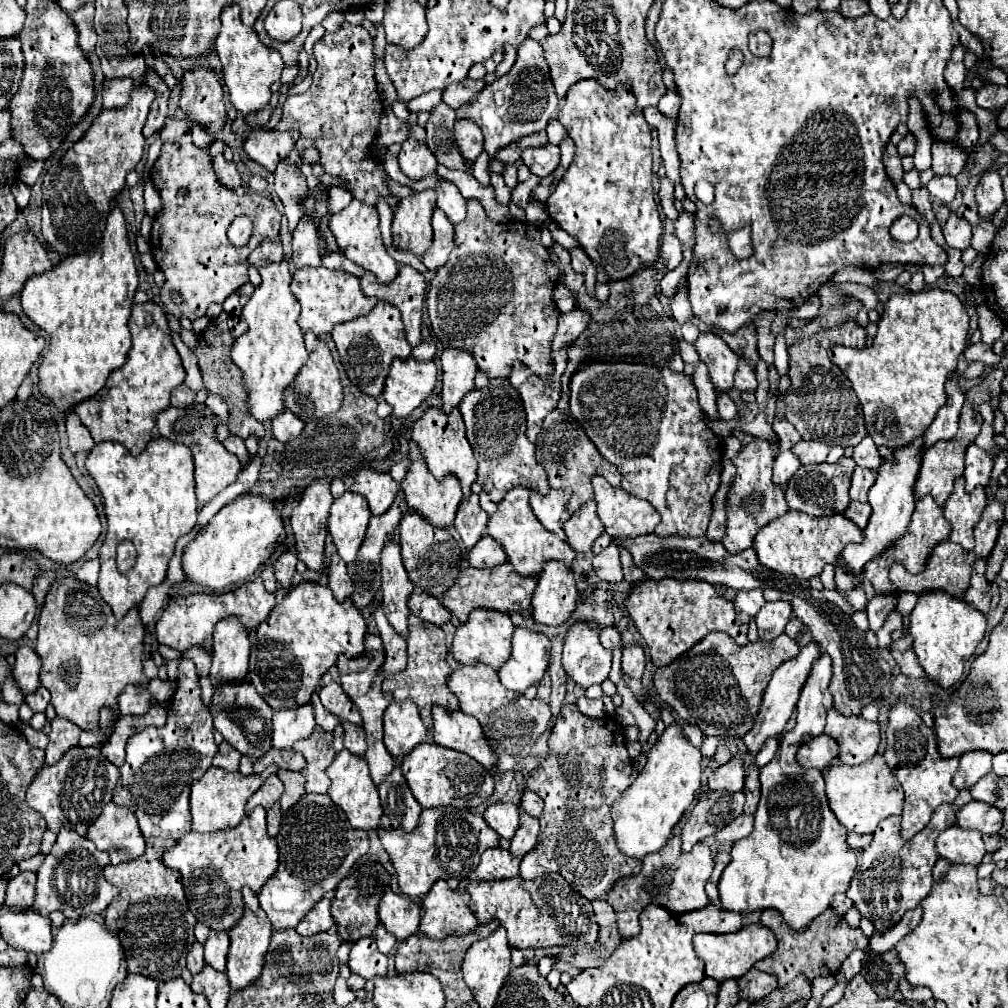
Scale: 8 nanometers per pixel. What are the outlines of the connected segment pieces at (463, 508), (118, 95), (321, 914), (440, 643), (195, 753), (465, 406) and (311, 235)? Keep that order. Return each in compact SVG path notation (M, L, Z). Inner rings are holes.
M471 493L469 497L463 497L455 515L455 529L459 531L467 549L473 549L477 539L481 539L481 535L487 533L485 531L487 521L489 521L489 515L481 509L479 497L475 493Z
M119 77L119 79L105 79L101 85L101 97L103 97L103 107L121 107L129 101L133 89L133 81L129 77Z
M321 899L319 903L315 903L315 907L301 919L301 923L295 927L297 933L301 935L315 935L319 931L327 931L331 925L335 925L331 911L329 911L331 901L329 899Z
M409 615L409 637L407 637L407 667L403 671L397 671L395 675L385 677L383 681L383 691L391 691L391 695L397 701L411 699L417 703L421 719L425 727L431 727L431 705L443 705L445 709L457 709L457 697L451 693L447 687L447 677L451 675L451 667L445 661L447 657L447 643L445 643L445 633L439 625L425 623L417 619L415 615Z
M191 667L191 673L181 673L177 679L165 727L145 727L129 739L121 779L113 791L113 803L129 807L135 813L145 839L181 839L191 831L189 787L211 767L215 753L217 743L213 741L213 717L201 699L197 667Z
M489 379L487 387L471 389L459 403L459 411L465 421L469 445L479 463L477 483L483 487L483 491L489 493L491 501L497 503L515 485L549 491L547 473L537 463L535 445L525 435L525 407L519 393L511 387L507 379Z
M305 213L293 231L293 255L291 261L297 267L303 265L321 265L321 255L319 255L319 233L315 225L313 213Z

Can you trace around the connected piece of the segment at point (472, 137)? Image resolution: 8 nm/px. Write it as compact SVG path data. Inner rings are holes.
M457 119L453 133L455 133L455 141L457 141L461 153L465 153L469 163L473 163L477 159L477 155L483 151L481 129L469 119Z

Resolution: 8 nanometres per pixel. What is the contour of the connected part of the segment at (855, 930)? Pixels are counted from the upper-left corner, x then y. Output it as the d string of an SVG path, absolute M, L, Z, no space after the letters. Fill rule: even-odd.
M833 907L825 909L815 921L811 921L811 925L807 925L801 931L791 931L791 927L785 923L783 915L775 909L765 909L761 913L761 923L775 931L779 943L777 943L777 949L773 955L755 963L755 969L773 973L777 977L779 987L785 987L799 975L807 977L809 981L813 981L815 977L835 975L851 951L867 949L867 945L869 945L869 939L863 935L863 931L859 927L849 927L845 917L835 913Z

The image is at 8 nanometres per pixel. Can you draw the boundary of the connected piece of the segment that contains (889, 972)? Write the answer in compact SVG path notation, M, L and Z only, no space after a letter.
M895 949L887 953L867 951L861 965L861 975L879 997L893 997L899 979L905 975L905 967L901 967Z

